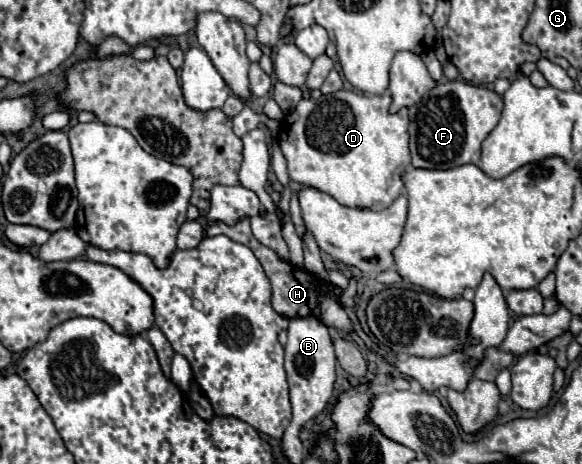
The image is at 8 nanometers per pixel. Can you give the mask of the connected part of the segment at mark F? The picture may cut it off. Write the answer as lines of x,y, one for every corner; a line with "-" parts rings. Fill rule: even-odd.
444,81
428,91
420,103
410,107
410,153
418,169
454,169
466,163
478,163
480,145
498,125
502,97
488,87
476,87
466,81

